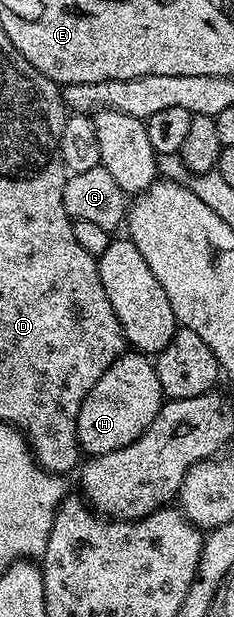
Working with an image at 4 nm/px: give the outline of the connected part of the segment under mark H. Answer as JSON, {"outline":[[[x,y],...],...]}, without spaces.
{"outline":[[[142,352],[120,354],[118,360],[101,376],[101,380],[97,380],[97,384],[93,384],[93,388],[81,404],[81,412],[77,416],[77,432],[75,433],[79,437],[80,451],[84,455],[94,456],[113,452],[117,448],[125,448],[129,444],[133,444],[151,427],[153,420],[159,417],[159,409],[164,404],[165,395],[161,388],[161,380],[157,380],[154,361]]]}

